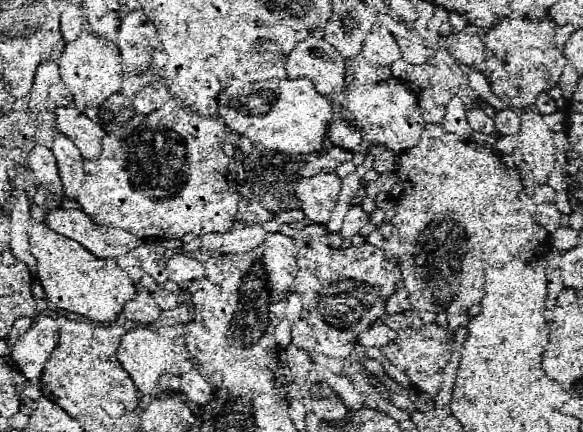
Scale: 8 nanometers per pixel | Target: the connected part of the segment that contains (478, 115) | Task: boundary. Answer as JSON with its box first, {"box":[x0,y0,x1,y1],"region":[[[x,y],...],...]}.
{"box":[468,110,498,134],"region":[[[470,110],[470,112],[468,112],[468,120],[470,120],[470,126],[472,126],[476,132],[498,134],[494,118],[488,116],[488,114],[484,114],[484,112],[480,112],[480,110]]]}

